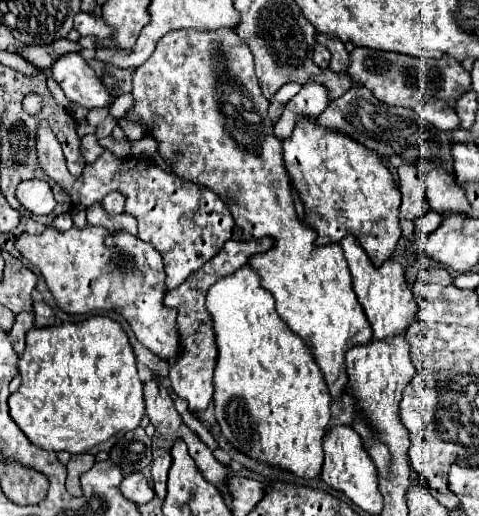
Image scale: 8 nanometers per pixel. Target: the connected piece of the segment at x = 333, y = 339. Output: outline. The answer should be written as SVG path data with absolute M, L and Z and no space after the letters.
M172 31L172 33L166 33L158 45L156 45L156 51L152 53L152 57L140 65L134 73L134 89L132 89L132 95L134 95L134 109L128 111L128 115L124 115L124 119L134 119L138 121L158 143L158 153L168 161L168 165L172 165L174 173L188 179L188 181L194 181L194 183L200 183L204 187L210 187L212 191L216 191L222 201L228 203L230 211L232 211L232 217L236 221L236 225L242 229L242 237L244 239L262 239L262 237L272 237L274 239L274 247L266 253L258 253L258 255L252 255L248 265L254 267L254 271L260 275L260 285L272 293L272 297L276 299L276 311L278 315L286 321L286 325L310 347L312 355L314 355L314 361L316 365L320 367L322 375L324 375L324 381L328 385L328 393L332 397L332 401L338 401L340 395L344 393L344 387L348 383L348 373L346 373L346 361L344 361L344 355L350 347L354 345L366 345L370 343L372 339L372 329L368 325L368 319L356 299L356 293L352 289L352 279L350 279L350 273L348 273L348 265L346 265L346 259L344 259L344 253L342 253L342 247L340 245L322 245L318 247L316 245L316 233L312 231L312 227L306 227L298 221L298 215L294 211L294 203L292 203L292 195L290 195L290 179L288 179L288 173L284 169L284 159L282 159L282 143L278 139L274 139L274 123L268 119L268 99L262 97L262 91L258 87L258 79L254 75L254 59L250 55L250 49L242 43L242 39L236 35L236 31L212 31L212 33L206 33L206 31Z

